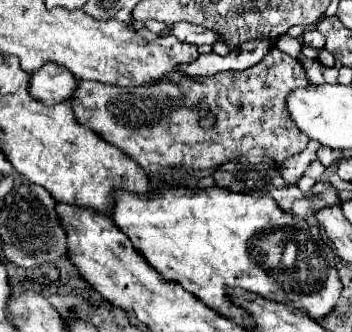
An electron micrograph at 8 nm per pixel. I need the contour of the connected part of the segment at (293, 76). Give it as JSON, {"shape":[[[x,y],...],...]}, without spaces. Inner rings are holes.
{"shape":[[[271,49],[261,63],[245,71],[225,71],[205,79],[177,73],[173,75],[173,79],[169,79],[169,83],[163,83],[161,87],[133,87],[133,91],[125,91],[125,87],[79,81],[69,103],[79,125],[89,127],[101,139],[119,147],[147,173],[155,173],[161,167],[185,167],[201,171],[223,165],[227,161],[239,161],[249,165],[265,163],[279,169],[283,161],[301,153],[309,143],[309,137],[301,135],[301,131],[293,127],[289,115],[285,115],[285,95],[289,95],[293,87],[307,85],[309,79],[305,79],[305,73],[301,73],[301,63],[297,63],[297,59],[289,57],[287,53],[281,53],[279,49]],[[205,107],[217,107],[217,127],[209,131],[197,127],[197,119],[201,119],[201,111],[205,111]]]}

